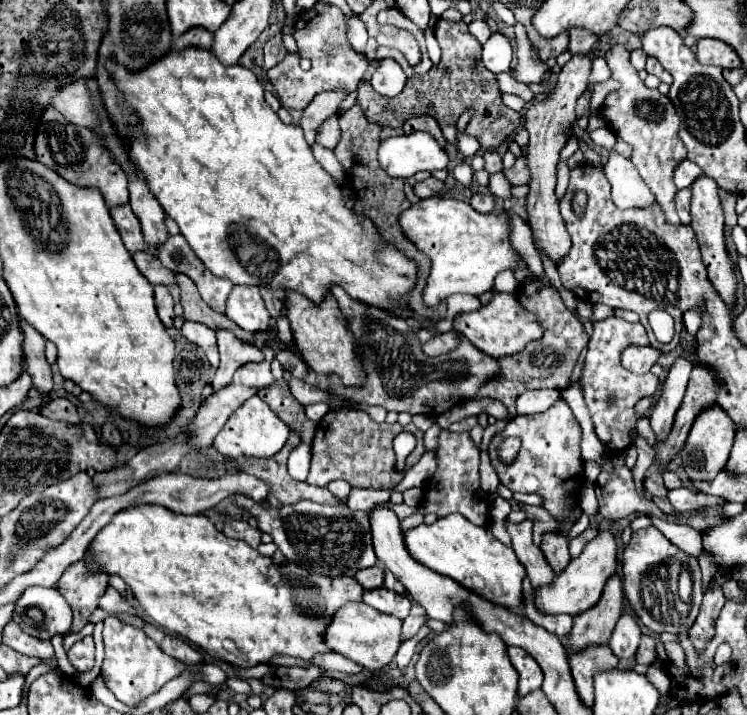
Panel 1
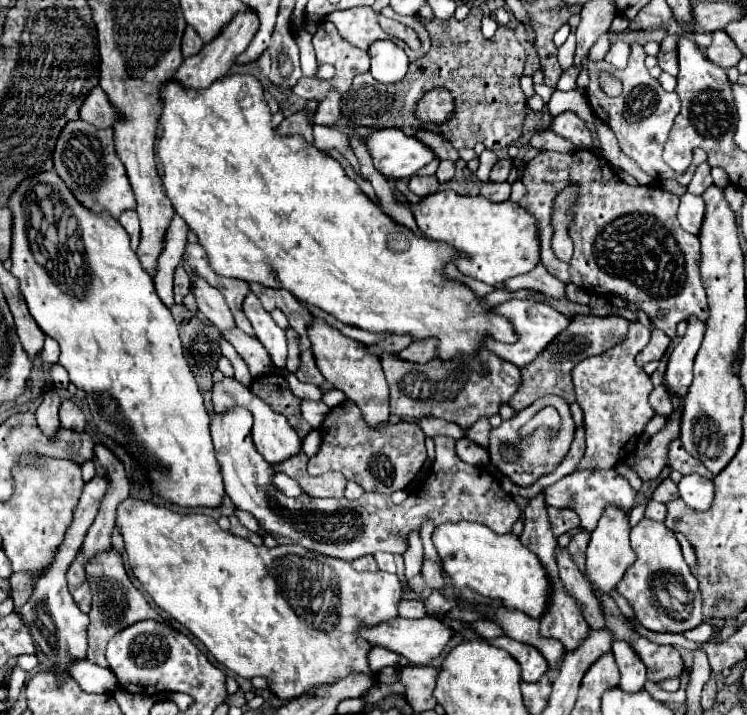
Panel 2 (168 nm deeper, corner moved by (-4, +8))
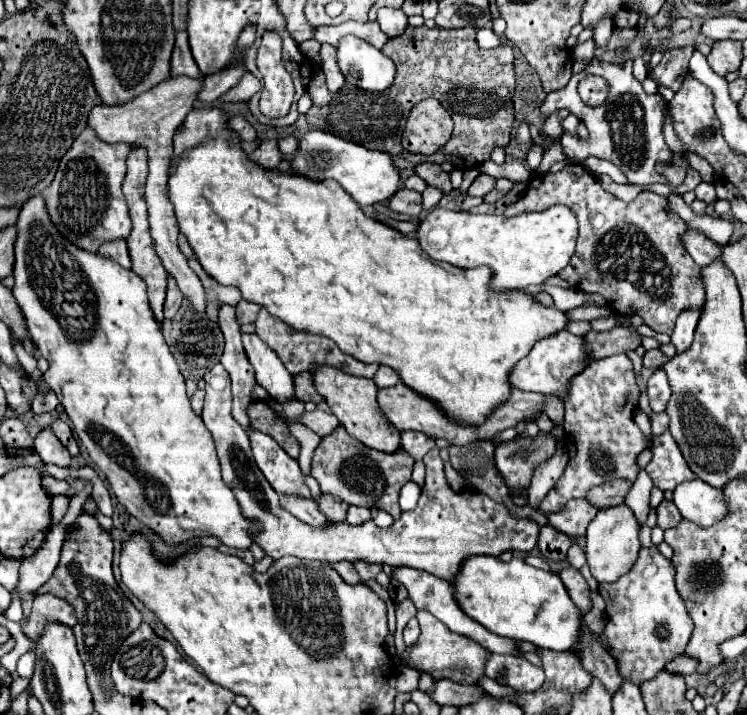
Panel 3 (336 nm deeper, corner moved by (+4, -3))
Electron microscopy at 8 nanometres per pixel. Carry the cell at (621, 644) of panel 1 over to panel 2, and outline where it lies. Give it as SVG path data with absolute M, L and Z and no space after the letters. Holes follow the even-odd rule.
M615 641L613 643L613 655L615 661L619 665L621 671L621 689L633 693L637 689L643 689L645 679L647 679L647 671L645 671L645 663L641 661L641 657L633 651L633 647L625 641Z

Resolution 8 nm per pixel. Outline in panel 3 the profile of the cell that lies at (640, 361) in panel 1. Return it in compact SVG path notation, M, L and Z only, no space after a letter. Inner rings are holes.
M647 350L645 356L643 356L643 366L645 368L651 368L651 370L657 370L661 368L669 358L661 352L661 350Z

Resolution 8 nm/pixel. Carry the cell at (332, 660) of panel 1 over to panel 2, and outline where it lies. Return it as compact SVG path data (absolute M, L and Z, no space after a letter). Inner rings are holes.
M373 647L369 651L369 667L371 671L379 671L381 667L387 667L387 665L397 665L399 663L399 655L389 651L389 649L383 649L383 647Z

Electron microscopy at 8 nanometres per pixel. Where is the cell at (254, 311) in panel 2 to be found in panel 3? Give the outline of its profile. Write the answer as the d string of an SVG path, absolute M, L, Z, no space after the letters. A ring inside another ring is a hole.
M243 334L243 348L255 370L257 384L263 386L279 404L293 400L293 376L285 370L281 360L277 360L277 354L267 344L261 344L261 338L253 334Z

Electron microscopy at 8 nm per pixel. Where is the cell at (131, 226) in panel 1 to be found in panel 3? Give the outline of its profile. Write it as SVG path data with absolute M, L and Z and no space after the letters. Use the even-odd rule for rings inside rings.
M115 240L113 244L101 244L101 248L97 250L97 254L115 260L117 264L121 264L127 270L131 268L131 260L129 260L129 252L127 252L125 240Z

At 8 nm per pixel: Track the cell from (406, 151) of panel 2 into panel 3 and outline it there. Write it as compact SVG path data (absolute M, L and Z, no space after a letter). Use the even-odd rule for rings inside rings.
M309 130L297 146L297 152L291 160L291 172L315 182L333 178L337 180L347 194L361 206L373 206L387 198L391 198L399 190L399 172L393 166L393 160L385 152L367 150L359 144L341 140L329 132L323 130Z

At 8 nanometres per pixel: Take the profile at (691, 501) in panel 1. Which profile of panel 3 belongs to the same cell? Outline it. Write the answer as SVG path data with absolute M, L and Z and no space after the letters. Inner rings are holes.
M701 478L679 484L673 492L673 502L685 520L699 526L711 526L729 514L723 490L709 486Z

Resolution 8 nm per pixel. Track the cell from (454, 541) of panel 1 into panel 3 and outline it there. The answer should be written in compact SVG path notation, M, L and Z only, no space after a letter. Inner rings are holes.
M475 556L465 562L453 588L461 610L497 636L531 642L555 652L565 652L579 644L583 612L573 604L561 578L553 572L537 570L521 558L501 562L491 556Z

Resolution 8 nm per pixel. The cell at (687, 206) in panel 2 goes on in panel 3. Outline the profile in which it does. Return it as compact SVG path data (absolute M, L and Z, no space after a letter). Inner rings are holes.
M687 228L685 236L683 236L683 244L687 248L687 252L691 254L691 258L701 266L709 266L713 264L713 260L721 258L721 248L717 244L713 244L711 240L707 240L701 232Z

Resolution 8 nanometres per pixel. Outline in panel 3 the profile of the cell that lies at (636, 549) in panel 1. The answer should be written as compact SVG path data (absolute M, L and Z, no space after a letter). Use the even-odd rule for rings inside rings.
M657 546L643 548L635 566L613 584L599 584L607 606L607 624L599 636L601 646L615 658L621 678L641 686L653 680L665 664L685 652L693 622L681 604L673 584L673 564L659 554Z

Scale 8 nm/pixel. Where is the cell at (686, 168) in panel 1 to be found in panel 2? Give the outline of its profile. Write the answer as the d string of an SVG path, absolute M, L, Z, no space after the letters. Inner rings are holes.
M701 163L701 165L697 167L691 183L687 185L687 191L693 193L693 195L701 195L711 183L713 183L713 179L711 179L711 167L709 167L707 163Z

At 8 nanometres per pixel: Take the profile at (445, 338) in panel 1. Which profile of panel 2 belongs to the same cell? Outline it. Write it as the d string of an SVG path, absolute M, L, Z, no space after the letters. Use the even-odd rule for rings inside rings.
M427 337L427 339L419 339L415 343L411 343L407 349L401 351L403 359L409 361L417 361L417 363L427 363L437 355L437 339L435 337Z

